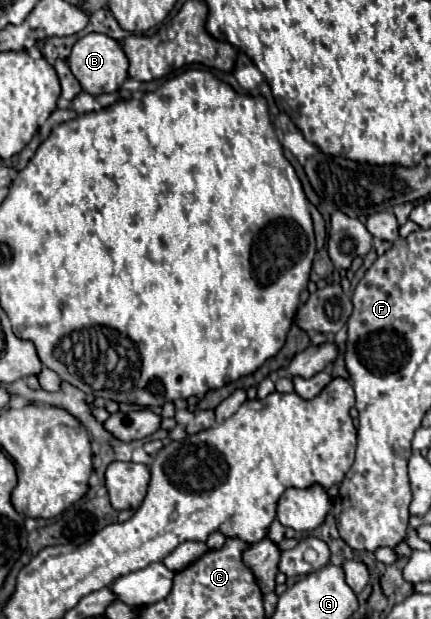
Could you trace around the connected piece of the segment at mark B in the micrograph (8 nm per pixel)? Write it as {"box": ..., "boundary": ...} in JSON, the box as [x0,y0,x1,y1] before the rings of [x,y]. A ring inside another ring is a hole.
{"box":[68,32,128,96],"boundary":[[[92,32],[92,34],[86,34],[84,38],[80,38],[74,44],[72,54],[68,56],[68,66],[70,66],[72,74],[76,76],[76,80],[82,84],[82,90],[92,96],[116,92],[128,78],[128,58],[122,52],[120,42],[106,34]]]}

